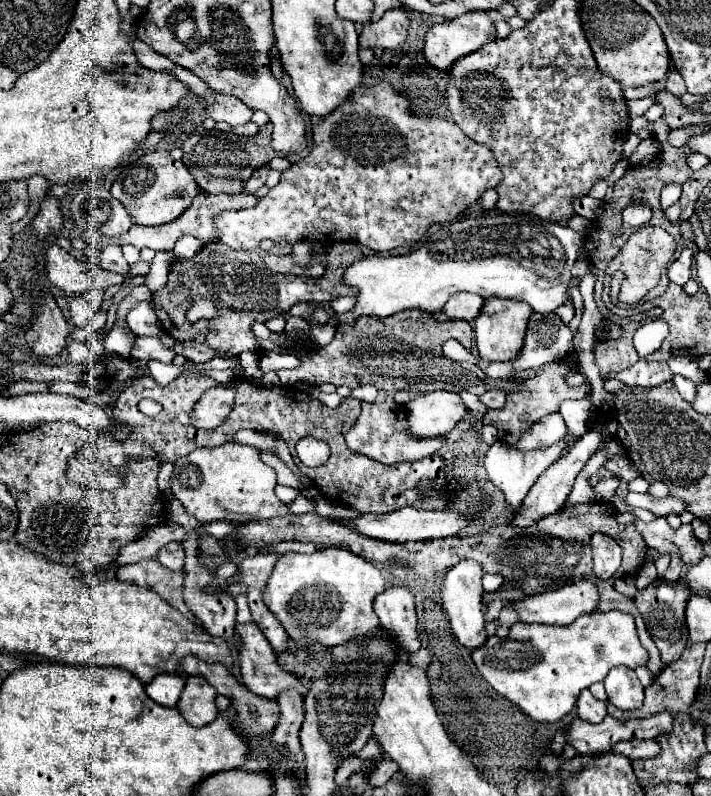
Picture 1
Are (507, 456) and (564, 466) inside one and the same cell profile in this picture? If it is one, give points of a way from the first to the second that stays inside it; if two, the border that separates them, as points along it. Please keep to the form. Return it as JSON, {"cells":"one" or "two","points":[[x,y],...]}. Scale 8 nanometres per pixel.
{"cells":"two","points":[[512,515],[520,508],[523,499],[527,496],[529,489],[535,484],[539,475],[546,471],[562,455]]}

